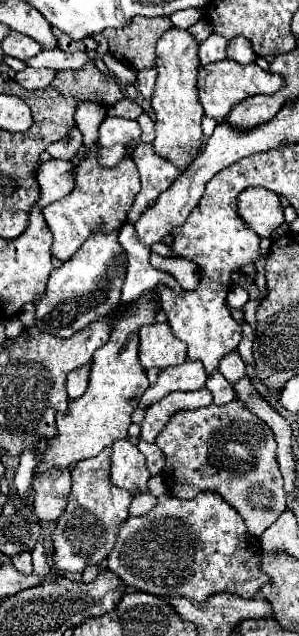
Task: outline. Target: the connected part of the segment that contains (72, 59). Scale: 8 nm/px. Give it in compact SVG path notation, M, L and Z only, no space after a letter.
M42 49L40 55L32 57L32 59L26 59L24 63L28 67L34 67L34 69L54 69L54 71L60 71L60 69L78 69L82 67L84 63L88 63L88 55L78 51L78 53L64 53L60 49Z

